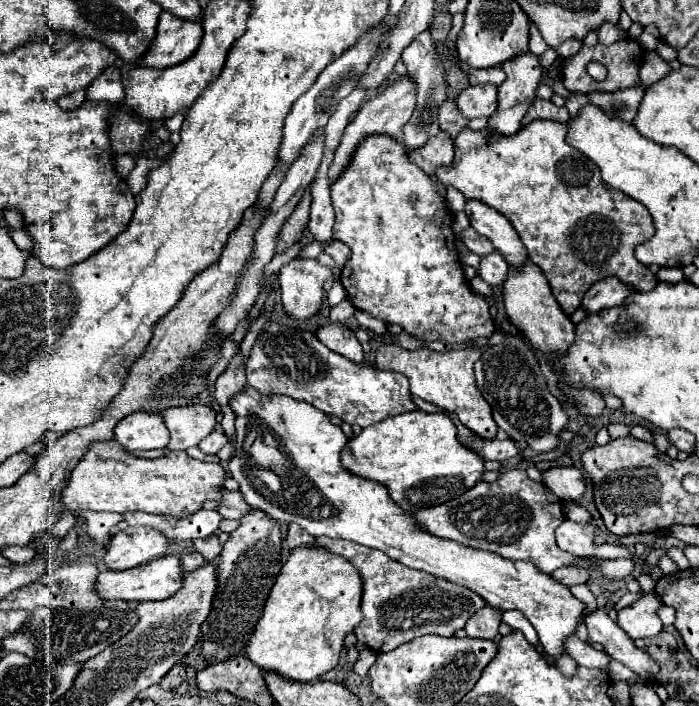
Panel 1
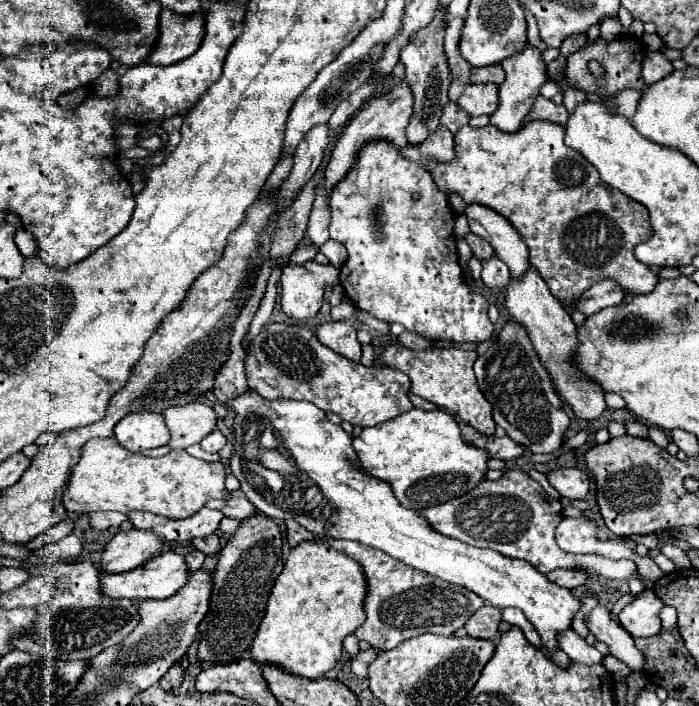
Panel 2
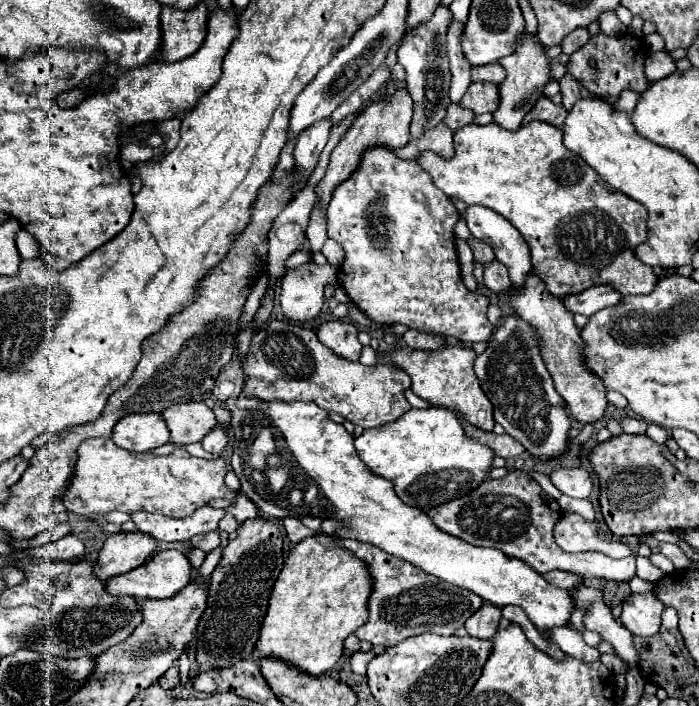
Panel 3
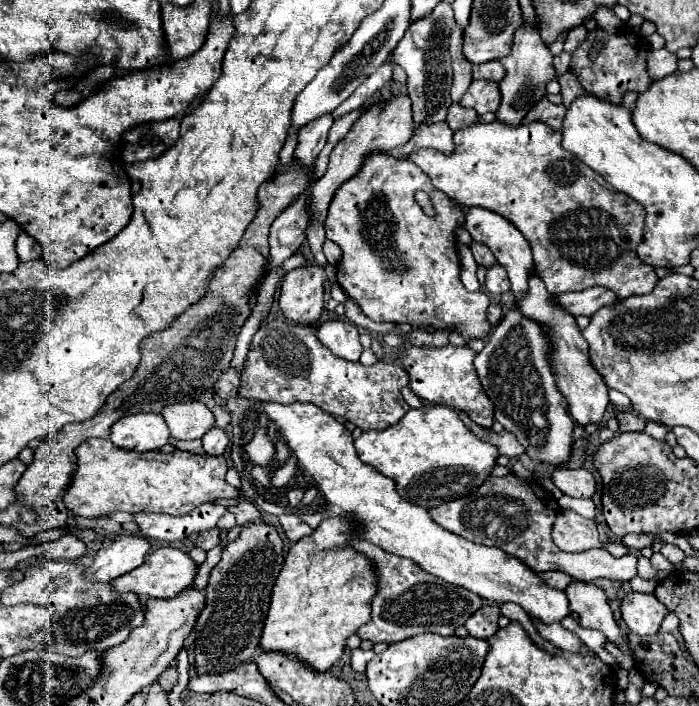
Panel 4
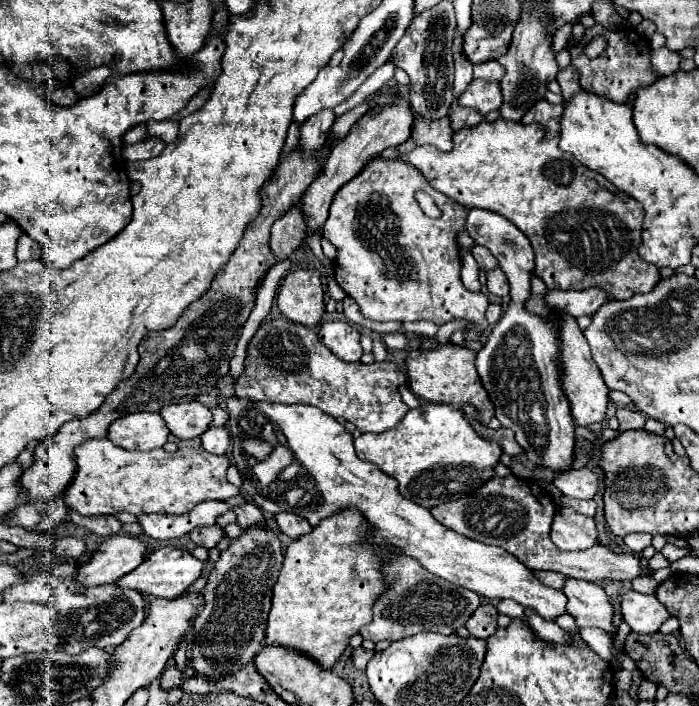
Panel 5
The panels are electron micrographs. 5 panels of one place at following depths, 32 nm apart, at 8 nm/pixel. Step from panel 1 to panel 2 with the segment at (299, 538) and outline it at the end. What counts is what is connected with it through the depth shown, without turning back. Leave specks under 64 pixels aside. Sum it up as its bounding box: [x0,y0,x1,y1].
[286,522,314,548]

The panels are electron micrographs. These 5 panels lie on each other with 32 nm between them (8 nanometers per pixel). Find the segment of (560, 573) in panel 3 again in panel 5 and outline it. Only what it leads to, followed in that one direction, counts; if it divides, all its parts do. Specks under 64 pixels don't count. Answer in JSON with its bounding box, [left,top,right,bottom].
[534,572,568,590]

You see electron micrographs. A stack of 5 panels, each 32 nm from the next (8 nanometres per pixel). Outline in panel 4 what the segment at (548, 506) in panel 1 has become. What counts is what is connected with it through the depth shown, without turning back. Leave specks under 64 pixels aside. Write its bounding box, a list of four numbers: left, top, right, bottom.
[430,472,636,582]

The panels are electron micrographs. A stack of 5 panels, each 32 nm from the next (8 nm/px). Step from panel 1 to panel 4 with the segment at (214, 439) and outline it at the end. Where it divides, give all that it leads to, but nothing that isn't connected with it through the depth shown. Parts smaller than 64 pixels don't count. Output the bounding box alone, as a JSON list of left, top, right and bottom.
[202,428,228,456]

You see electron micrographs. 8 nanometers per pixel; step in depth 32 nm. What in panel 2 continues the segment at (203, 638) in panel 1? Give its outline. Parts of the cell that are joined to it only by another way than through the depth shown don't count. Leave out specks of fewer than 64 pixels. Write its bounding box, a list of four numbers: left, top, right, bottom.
[198,510,282,668]

